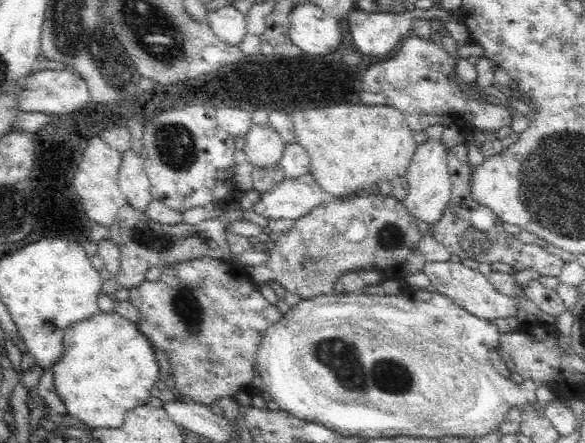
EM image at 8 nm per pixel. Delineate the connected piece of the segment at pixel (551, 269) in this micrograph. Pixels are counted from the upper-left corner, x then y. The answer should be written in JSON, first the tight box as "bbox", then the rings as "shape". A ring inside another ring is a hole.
{"bbox":[431,129,565,277],"shape":[[[472,129],[465,134],[465,142],[461,145],[448,149],[447,172],[452,184],[451,200],[445,209],[442,219],[437,224],[431,226],[432,236],[441,243],[450,254],[459,256],[461,260],[472,259],[477,262],[492,263],[500,262],[509,264],[515,269],[525,269],[525,267],[535,267],[541,276],[559,277],[561,270],[565,266],[565,261],[553,253],[548,253],[545,248],[533,243],[523,243],[518,239],[514,229],[509,229],[501,220],[495,216],[491,210],[477,204],[469,192],[470,167],[467,160],[465,146],[472,141],[477,147],[483,145],[484,141],[491,138],[505,139],[507,131],[499,130],[497,133],[489,133],[480,129]]]}

